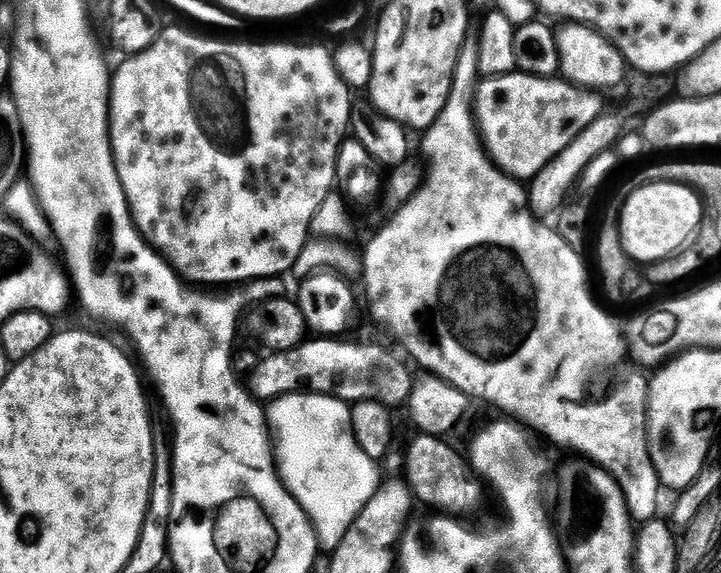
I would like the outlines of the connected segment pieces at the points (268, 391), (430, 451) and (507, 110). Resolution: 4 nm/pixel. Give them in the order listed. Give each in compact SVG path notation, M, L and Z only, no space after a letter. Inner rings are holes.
M311 338L288 352L269 355L261 359L255 373L254 395L261 402L278 396L288 396L301 389L316 392L319 396L335 396L345 402L373 400L394 410L403 407L412 393L415 379L411 372L392 352L376 344L347 344L344 338Z
M417 435L404 450L404 478L419 503L422 501L452 516L463 516L479 504L483 487L468 476L459 454L445 442L441 437Z
M517 70L477 83L474 121L492 163L513 180L530 182L600 116L602 105L595 99L563 78L542 80Z

